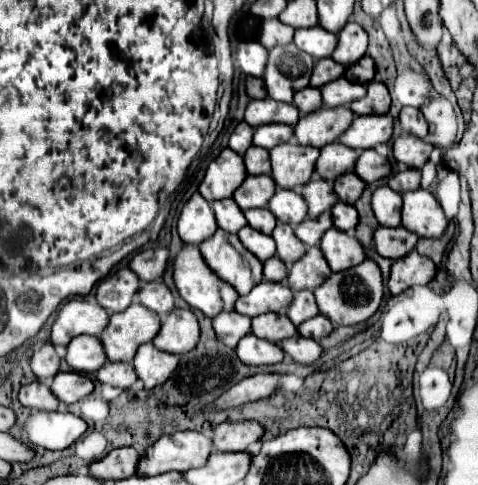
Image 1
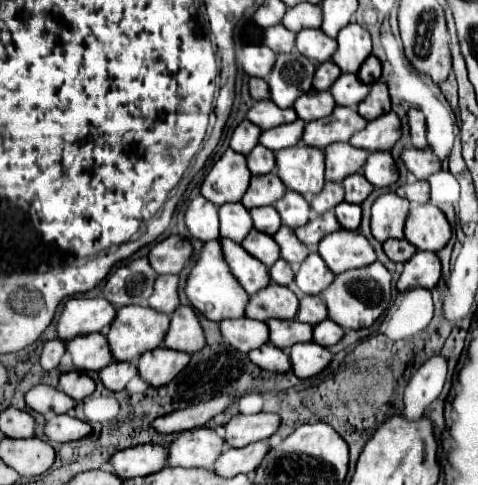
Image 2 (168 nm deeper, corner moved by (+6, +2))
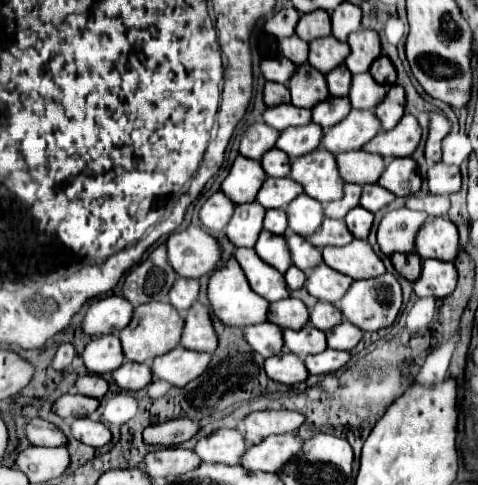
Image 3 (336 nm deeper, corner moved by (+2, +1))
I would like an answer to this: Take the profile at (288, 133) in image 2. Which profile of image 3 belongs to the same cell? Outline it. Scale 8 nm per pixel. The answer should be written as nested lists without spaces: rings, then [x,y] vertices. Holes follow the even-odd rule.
[[[309,123],[305,127],[289,127],[281,131],[281,139],[277,141],[277,147],[285,151],[291,159],[297,159],[305,153],[311,153],[321,147],[323,129],[317,123]]]

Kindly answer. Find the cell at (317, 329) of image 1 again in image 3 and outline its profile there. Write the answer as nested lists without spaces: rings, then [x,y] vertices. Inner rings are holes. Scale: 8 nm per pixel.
[[[349,321],[339,323],[333,331],[327,331],[327,345],[337,351],[351,351],[363,337],[363,331]]]

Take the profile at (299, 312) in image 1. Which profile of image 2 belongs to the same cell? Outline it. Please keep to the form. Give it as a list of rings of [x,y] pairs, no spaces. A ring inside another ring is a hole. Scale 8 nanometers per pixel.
[[[303,296],[299,300],[299,310],[295,316],[299,322],[307,322],[307,324],[317,324],[321,320],[327,318],[327,310],[325,310],[325,302],[319,296]]]

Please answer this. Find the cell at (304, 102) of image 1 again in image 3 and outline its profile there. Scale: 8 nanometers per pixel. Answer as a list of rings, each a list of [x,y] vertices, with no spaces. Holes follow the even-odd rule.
[[[329,97],[325,99],[325,103],[319,103],[317,107],[313,107],[313,123],[329,129],[337,125],[341,119],[345,119],[349,111],[351,111],[349,97]]]

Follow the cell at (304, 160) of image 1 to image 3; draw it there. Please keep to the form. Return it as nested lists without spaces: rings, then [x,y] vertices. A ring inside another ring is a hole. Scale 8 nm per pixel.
[[[323,147],[309,155],[297,157],[291,163],[289,177],[301,183],[303,191],[323,205],[343,197],[345,181],[337,171],[335,155],[331,155]]]

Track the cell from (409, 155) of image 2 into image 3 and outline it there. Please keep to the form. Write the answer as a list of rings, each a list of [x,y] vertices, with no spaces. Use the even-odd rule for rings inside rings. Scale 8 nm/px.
[[[443,161],[433,163],[427,171],[431,195],[453,195],[461,189],[461,171],[457,165],[447,165]]]

